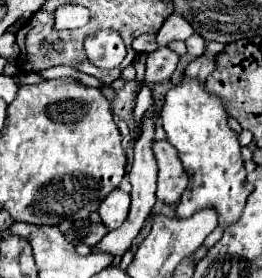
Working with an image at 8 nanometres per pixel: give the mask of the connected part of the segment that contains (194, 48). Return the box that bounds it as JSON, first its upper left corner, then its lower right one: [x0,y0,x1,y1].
[185,34,205,56]

